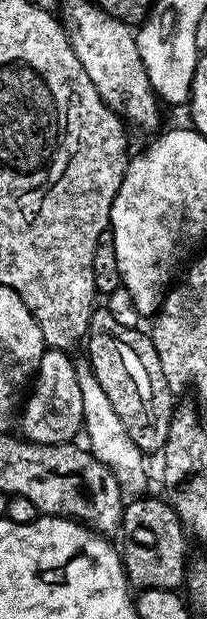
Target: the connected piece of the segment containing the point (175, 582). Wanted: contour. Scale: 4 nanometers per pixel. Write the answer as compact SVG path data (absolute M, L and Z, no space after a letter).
M138 496L124 504L121 526L123 572L126 573L128 582L139 591L144 589L178 590L184 584L189 564L189 556L187 557L189 537L172 505L166 500L158 501L157 498L151 496Z

